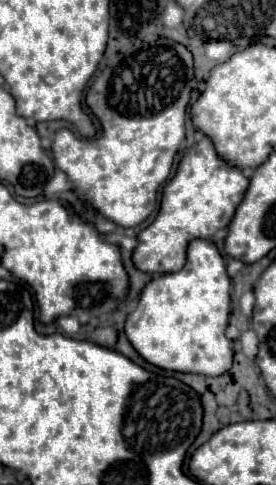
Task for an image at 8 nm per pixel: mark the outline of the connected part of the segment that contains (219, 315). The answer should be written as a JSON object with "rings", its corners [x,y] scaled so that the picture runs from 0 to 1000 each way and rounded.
{"rings":[[[696,495],[681,507],[681,536],[652,561],[587,565],[536,581],[522,602],[507,606],[507,623],[493,639],[457,656],[449,685],[500,730],[594,763],[630,767],[703,767],[739,775],[797,775],[841,755],[848,722],[841,705],[819,697],[826,656],[833,656],[833,569],[819,561],[819,540],[775,499],[754,495]]]}

